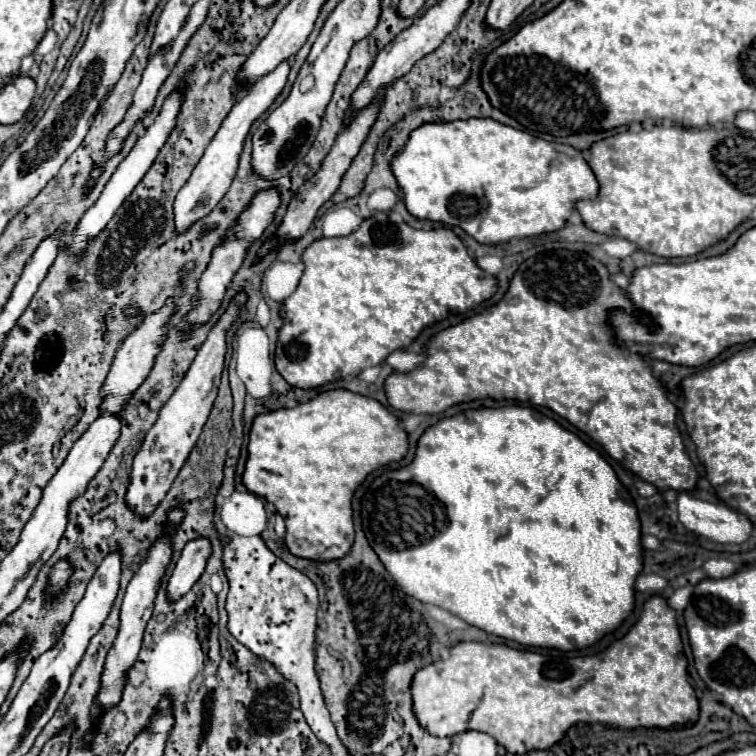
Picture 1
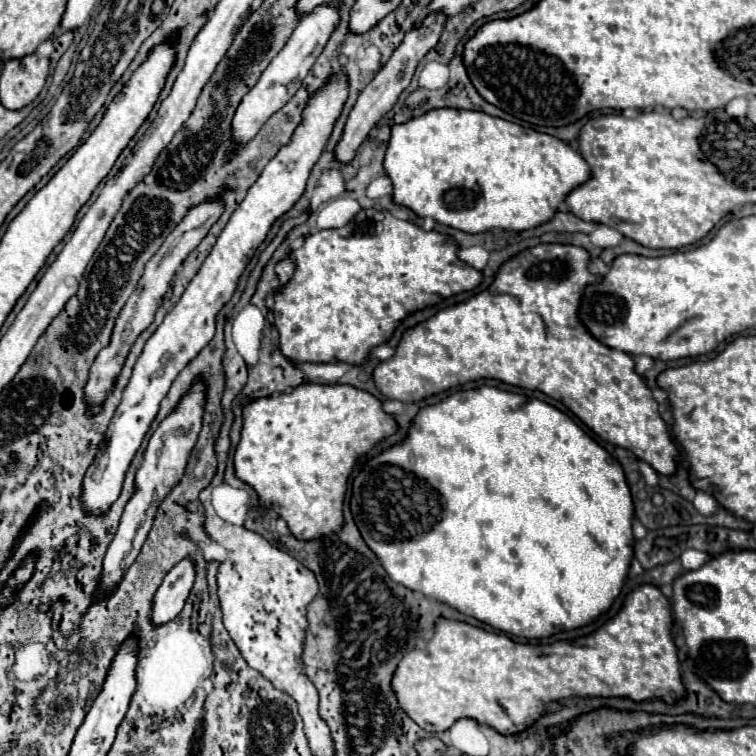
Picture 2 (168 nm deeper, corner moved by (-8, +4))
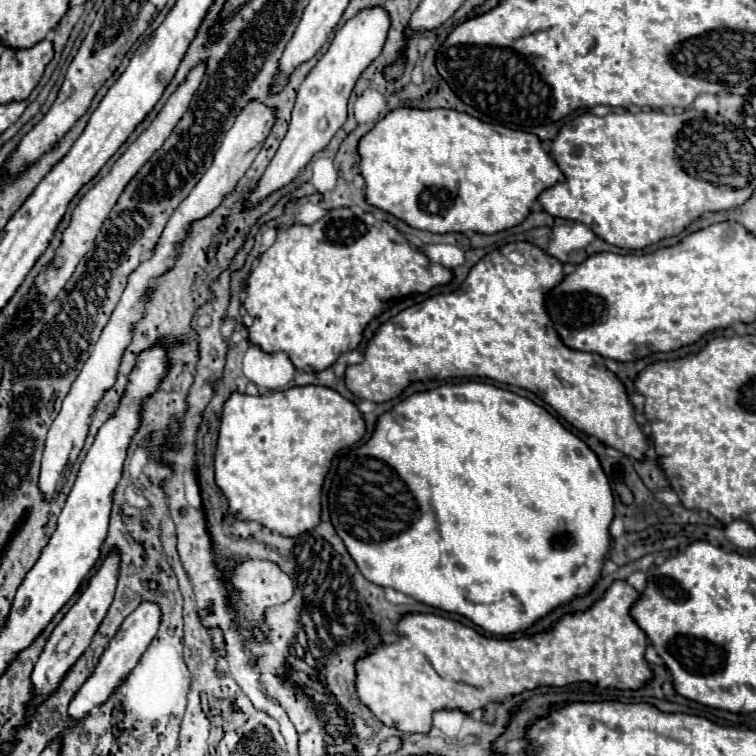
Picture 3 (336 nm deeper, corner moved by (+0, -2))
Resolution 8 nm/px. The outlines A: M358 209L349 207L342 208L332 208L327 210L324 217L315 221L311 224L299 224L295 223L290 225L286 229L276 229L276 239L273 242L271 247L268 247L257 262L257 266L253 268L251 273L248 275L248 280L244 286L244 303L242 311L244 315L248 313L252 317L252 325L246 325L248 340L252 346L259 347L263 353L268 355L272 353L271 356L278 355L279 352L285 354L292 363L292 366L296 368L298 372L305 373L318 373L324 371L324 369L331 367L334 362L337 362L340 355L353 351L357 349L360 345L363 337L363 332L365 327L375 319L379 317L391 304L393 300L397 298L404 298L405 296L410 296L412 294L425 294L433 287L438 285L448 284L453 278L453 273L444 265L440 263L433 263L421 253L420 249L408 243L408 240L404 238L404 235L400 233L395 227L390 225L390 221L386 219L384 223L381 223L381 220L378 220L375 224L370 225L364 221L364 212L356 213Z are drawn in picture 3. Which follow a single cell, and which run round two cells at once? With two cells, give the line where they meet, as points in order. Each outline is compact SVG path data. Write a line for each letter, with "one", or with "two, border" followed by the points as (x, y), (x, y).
A: one

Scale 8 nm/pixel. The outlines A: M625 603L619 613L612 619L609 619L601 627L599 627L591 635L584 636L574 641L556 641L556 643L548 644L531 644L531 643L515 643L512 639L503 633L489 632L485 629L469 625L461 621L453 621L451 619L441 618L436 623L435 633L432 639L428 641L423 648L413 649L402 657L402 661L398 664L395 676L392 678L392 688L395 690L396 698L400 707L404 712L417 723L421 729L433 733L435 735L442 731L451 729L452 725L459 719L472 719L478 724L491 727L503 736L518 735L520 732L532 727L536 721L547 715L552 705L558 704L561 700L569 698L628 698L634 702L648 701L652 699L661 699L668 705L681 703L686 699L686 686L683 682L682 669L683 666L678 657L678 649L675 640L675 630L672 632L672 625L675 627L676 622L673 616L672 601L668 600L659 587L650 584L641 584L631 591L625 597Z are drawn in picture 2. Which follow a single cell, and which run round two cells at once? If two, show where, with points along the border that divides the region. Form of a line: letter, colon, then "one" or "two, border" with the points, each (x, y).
A: one

